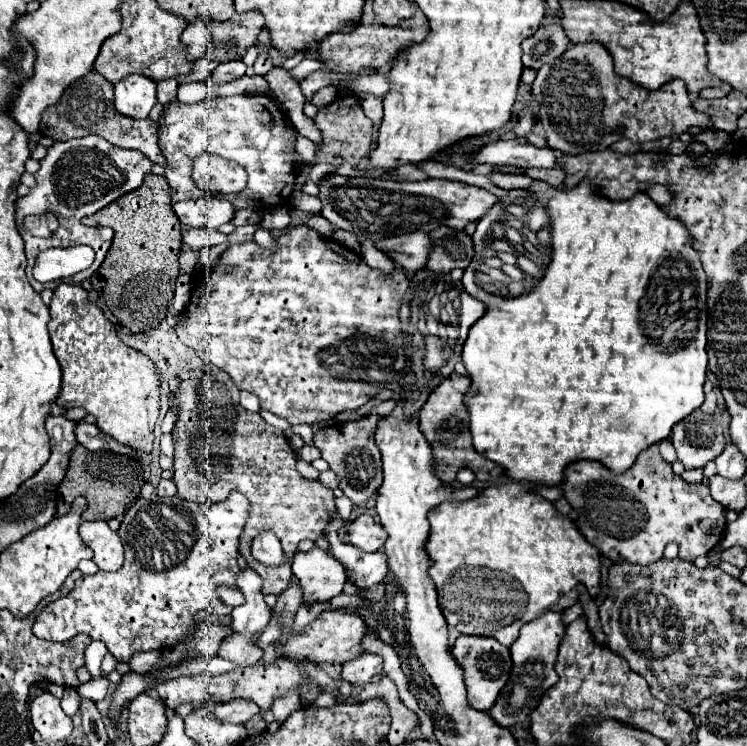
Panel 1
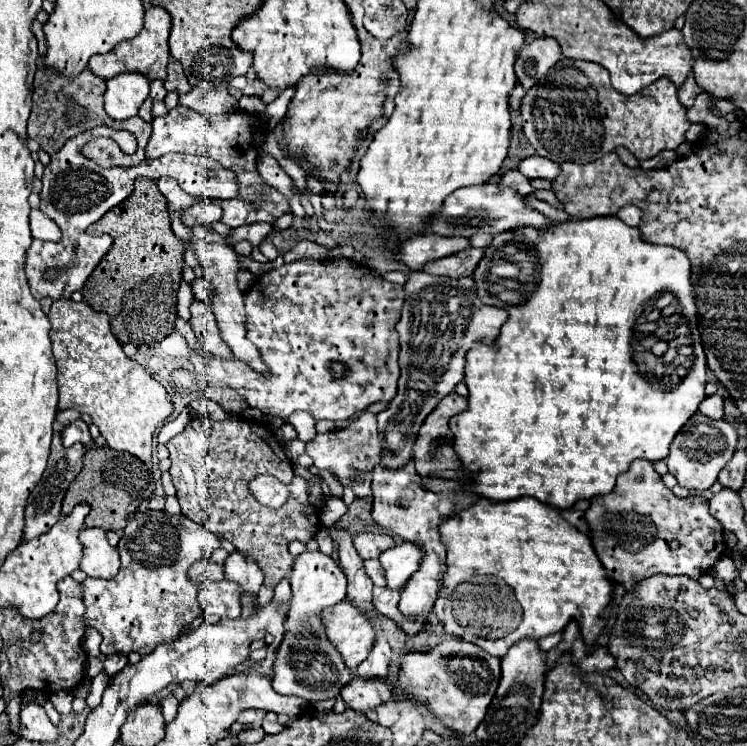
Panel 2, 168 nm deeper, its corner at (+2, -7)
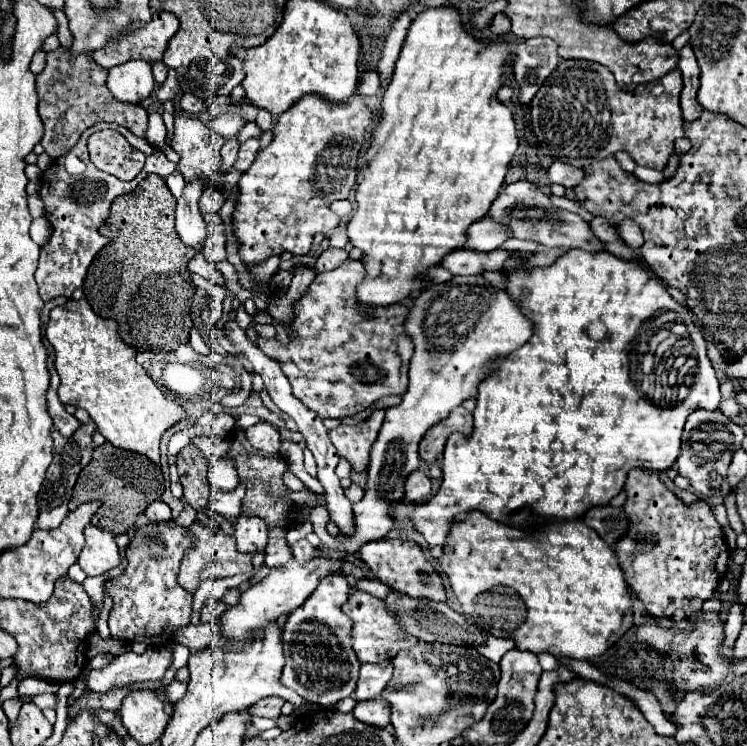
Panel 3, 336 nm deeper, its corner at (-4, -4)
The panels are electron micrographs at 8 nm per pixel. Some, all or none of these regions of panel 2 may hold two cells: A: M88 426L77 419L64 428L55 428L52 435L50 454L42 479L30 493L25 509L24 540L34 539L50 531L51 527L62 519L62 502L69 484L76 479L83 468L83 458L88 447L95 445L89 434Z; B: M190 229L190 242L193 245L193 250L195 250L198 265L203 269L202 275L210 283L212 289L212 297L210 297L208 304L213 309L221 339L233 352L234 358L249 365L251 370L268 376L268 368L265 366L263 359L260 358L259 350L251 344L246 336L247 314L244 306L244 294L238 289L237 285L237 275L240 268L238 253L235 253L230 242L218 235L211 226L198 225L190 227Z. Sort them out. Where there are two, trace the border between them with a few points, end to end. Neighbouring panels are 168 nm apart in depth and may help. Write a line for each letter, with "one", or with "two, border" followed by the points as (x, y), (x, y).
A: two, border (61, 429), (61, 441), (64, 446), (68, 447), (74, 442), (79, 442), (87, 447)
B: one

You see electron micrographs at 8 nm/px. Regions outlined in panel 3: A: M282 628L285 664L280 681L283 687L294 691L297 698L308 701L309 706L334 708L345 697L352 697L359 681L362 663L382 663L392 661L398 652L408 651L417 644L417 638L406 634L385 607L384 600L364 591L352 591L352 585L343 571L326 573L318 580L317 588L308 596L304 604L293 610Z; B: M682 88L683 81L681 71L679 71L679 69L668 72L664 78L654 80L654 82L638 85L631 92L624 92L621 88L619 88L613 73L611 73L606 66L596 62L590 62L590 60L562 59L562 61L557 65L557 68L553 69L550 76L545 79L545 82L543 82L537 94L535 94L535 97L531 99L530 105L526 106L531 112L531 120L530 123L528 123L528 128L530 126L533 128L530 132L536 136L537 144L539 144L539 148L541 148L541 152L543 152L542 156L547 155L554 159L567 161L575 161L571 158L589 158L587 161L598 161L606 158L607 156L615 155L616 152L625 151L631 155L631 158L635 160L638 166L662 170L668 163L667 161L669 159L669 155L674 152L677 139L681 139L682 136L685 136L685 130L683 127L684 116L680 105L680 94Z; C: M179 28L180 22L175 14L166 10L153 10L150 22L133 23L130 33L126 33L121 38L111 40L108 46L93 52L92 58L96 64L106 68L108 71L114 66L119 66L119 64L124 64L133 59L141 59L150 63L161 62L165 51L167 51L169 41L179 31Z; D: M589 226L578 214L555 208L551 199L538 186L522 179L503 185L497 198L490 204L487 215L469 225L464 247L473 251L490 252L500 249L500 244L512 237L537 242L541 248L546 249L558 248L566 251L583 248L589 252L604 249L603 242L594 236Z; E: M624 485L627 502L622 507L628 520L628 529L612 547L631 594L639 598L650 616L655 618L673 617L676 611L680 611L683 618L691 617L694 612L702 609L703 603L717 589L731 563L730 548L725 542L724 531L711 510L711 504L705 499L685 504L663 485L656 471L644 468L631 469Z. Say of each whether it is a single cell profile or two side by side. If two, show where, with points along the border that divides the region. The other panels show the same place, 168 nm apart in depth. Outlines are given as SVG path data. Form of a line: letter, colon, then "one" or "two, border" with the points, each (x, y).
A: two, border (351, 590), (341, 605), (341, 611), (352, 622), (349, 642), (354, 654), (362, 662)
B: one
C: one
D: two, border (487, 214), (489, 218), (501, 222), (504, 231), (510, 236)
E: one

